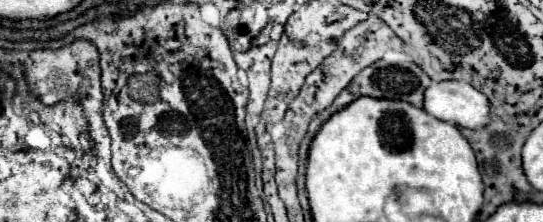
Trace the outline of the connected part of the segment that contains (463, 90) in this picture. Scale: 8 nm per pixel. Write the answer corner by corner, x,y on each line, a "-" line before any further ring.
438,81
424,91
424,111
466,129
490,123
490,101
466,81

